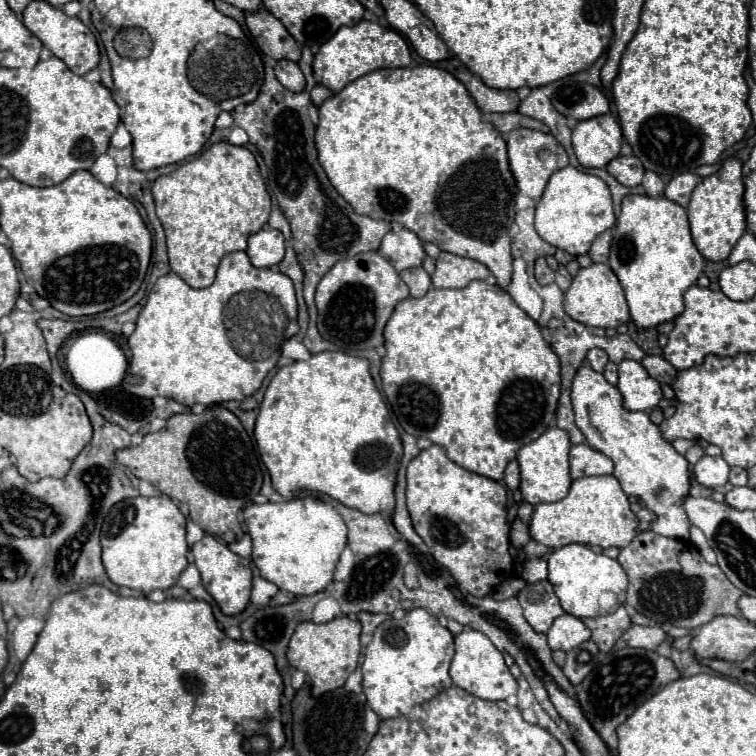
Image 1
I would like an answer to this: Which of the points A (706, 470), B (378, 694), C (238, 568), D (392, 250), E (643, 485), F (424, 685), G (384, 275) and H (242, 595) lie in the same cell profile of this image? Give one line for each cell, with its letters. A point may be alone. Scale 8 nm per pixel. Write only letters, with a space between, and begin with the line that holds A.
A
B F
C H
D
E
G

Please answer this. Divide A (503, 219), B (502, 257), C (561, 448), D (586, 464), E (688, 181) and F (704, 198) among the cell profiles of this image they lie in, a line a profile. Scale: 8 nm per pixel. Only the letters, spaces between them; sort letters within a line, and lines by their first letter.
A B
C
D
E
F

